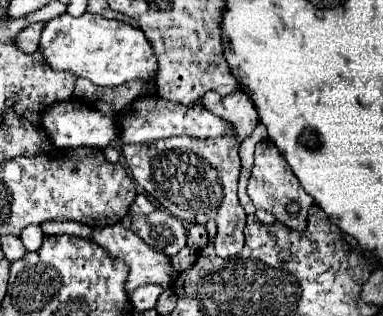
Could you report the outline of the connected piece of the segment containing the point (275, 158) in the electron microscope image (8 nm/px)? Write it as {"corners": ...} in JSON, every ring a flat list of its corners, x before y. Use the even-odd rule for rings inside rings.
{"corners":[[262,140,256,146,256,162,252,168,252,176,248,182,248,196,252,198,256,208,262,208,266,212,272,212,276,216,278,222,286,224,290,230,298,230,304,232,306,230,306,218,308,218,308,208,314,204,312,196,308,196,304,192,304,188,298,184,298,178,294,176,294,172,290,170,290,166,286,164,284,156,278,152,278,148,272,144,272,140],[288,202,298,202,300,204,300,214,298,216,288,216,286,214,286,204]]}

